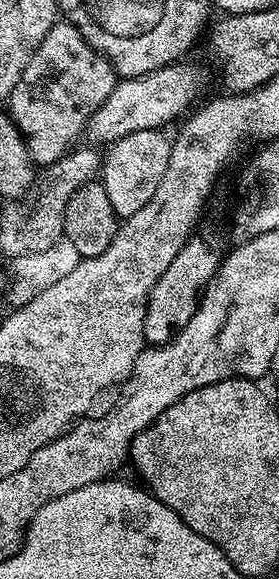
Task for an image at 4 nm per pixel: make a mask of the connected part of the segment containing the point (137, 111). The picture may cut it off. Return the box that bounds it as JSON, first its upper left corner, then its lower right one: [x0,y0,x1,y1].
[85,60,207,144]

